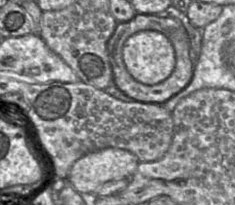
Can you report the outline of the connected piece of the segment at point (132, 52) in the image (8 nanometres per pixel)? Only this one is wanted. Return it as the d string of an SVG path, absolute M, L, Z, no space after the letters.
M140 31L130 36L122 48L122 58L128 73L145 85L166 80L175 67L172 43L157 31Z

